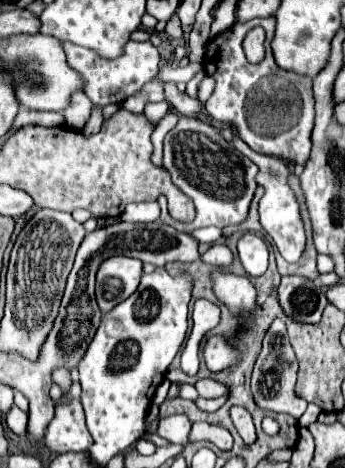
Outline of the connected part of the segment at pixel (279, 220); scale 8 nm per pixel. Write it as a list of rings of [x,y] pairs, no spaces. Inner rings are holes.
[[[233,125],[231,127],[233,131],[233,145],[235,149],[239,149],[243,155],[247,155],[257,167],[259,167],[259,179],[257,179],[257,185],[261,185],[265,189],[261,201],[259,201],[259,223],[261,227],[265,229],[265,233],[273,239],[273,243],[277,245],[281,257],[287,261],[287,263],[297,263],[301,259],[301,255],[305,253],[305,243],[307,243],[307,235],[305,235],[305,227],[303,227],[303,219],[301,219],[301,211],[299,211],[299,203],[297,203],[297,197],[293,193],[293,189],[289,187],[287,183],[287,177],[289,177],[289,167],[283,159],[279,157],[269,157],[269,155],[261,155],[261,153],[255,153],[253,149],[249,149],[241,137],[239,137],[239,131],[237,127]]]

